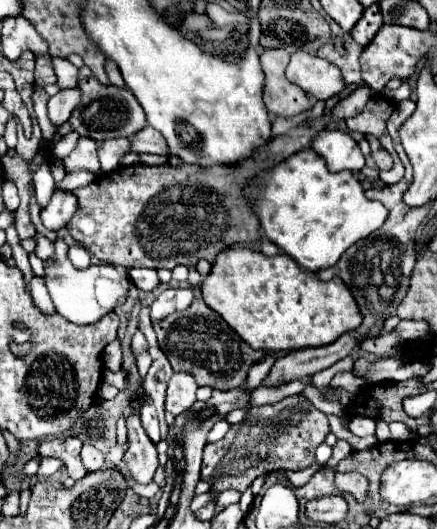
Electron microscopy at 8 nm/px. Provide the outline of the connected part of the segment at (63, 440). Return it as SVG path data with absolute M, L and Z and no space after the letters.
M56 437L50 441L40 443L40 457L56 457L60 461L64 461L64 465L68 467L68 475L72 479L82 479L86 475L86 469L80 461L80 449L82 449L82 441L76 437Z

